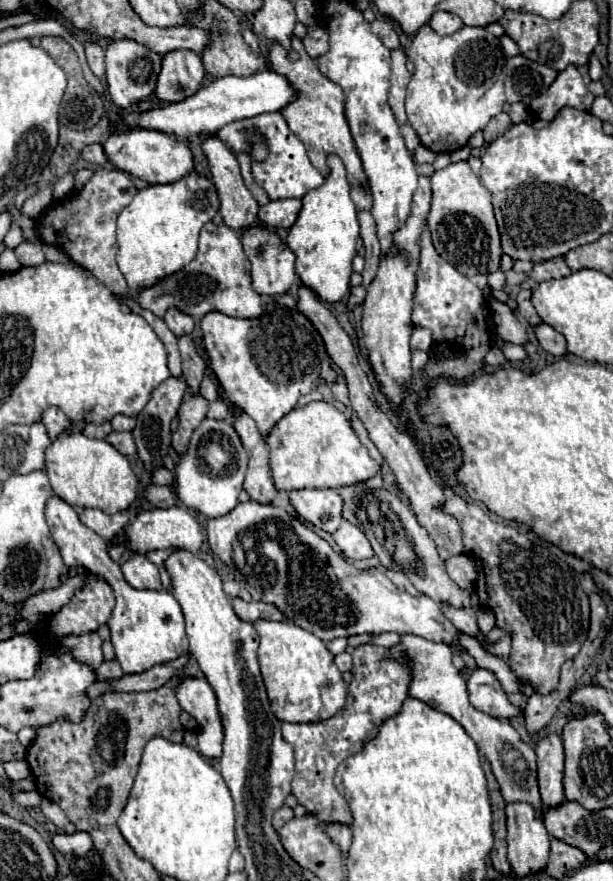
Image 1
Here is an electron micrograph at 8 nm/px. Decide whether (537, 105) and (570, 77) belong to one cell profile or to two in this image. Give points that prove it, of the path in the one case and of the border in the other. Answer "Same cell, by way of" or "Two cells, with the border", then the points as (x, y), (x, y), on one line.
Same cell, by way of (554, 93)

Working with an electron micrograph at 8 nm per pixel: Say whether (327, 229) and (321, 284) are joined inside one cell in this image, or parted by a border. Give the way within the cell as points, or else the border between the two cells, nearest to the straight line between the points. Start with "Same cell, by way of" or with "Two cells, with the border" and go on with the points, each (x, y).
Same cell, by way of (316, 281)

